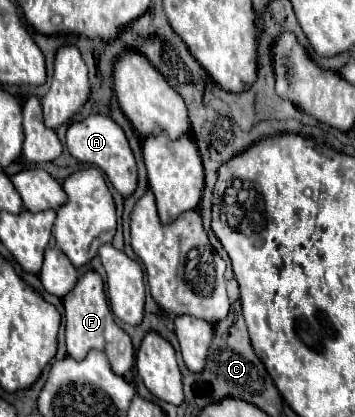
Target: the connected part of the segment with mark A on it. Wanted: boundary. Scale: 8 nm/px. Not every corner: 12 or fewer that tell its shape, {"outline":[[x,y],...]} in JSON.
{"outline":[[90,113],[66,131],[72,157],[102,169],[114,189],[136,189],[124,131]]}

